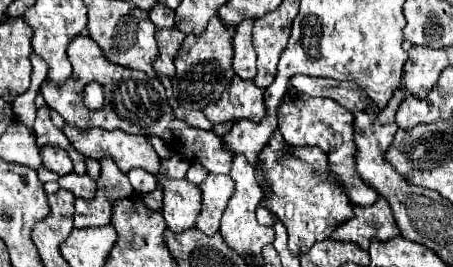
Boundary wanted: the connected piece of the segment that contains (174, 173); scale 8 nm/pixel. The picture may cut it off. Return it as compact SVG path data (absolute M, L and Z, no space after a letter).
M174 154L170 158L172 159L161 159L161 172L163 172L163 174L165 174L166 176L169 176L169 178L184 178L187 170L190 167L190 162L187 162L186 160L183 161L183 157L179 154Z

